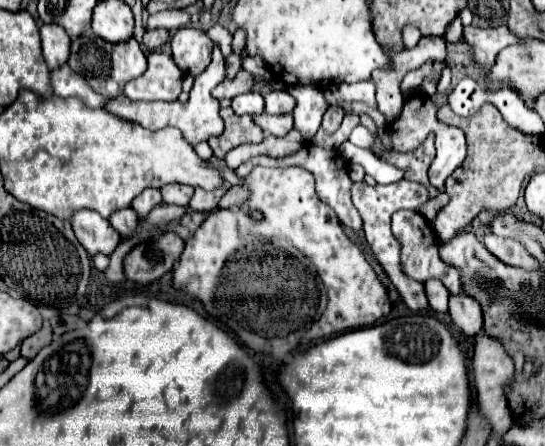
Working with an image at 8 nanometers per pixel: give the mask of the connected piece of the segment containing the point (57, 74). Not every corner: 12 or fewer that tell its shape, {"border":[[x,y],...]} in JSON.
{"border":[[68,65],[50,71],[58,97],[82,97],[88,107],[104,107],[108,97],[94,93]]}

